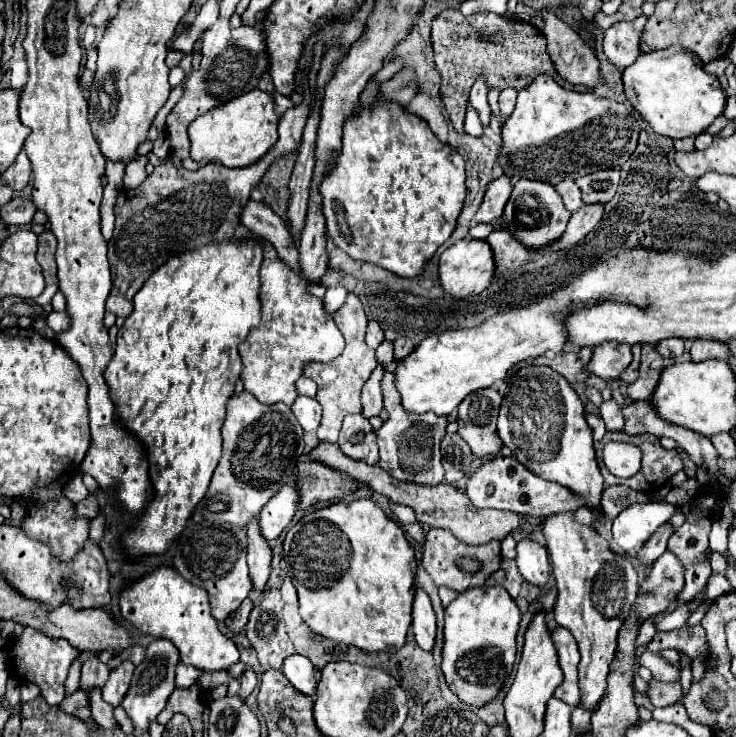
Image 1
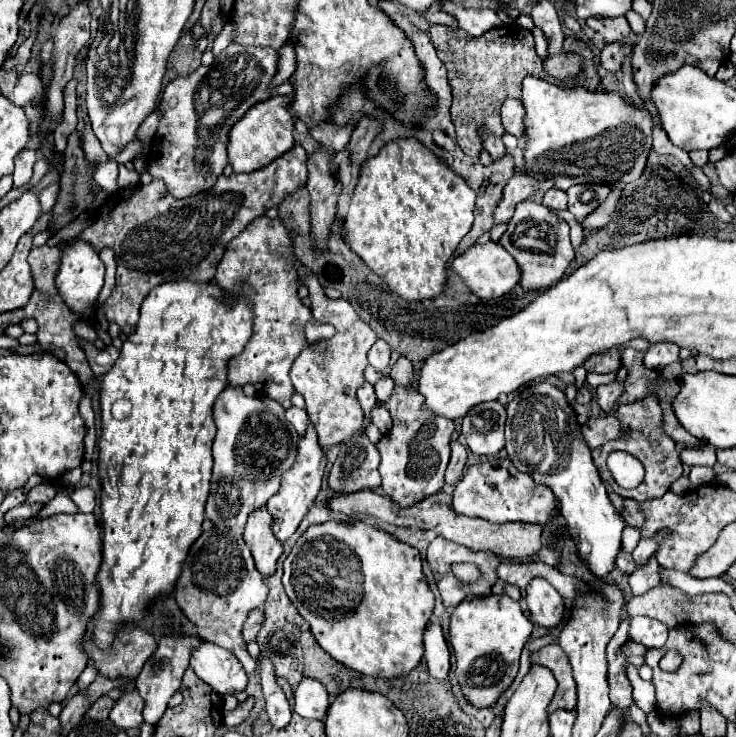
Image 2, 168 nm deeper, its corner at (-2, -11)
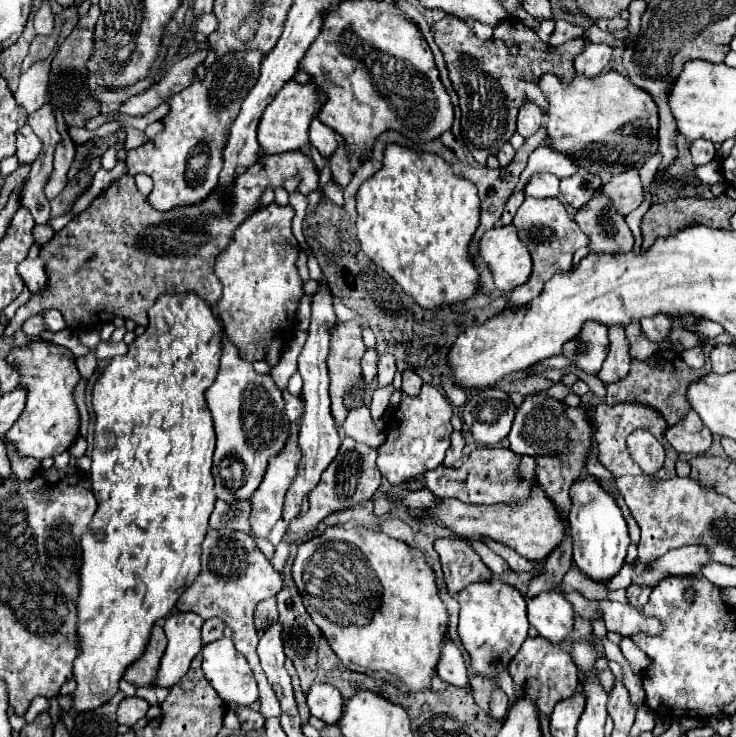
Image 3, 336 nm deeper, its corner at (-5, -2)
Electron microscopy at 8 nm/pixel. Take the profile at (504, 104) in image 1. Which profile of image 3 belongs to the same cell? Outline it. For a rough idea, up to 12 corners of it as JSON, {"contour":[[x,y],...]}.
{"contour":[[526,103],[518,113],[518,133],[534,135],[542,125],[542,111]]}

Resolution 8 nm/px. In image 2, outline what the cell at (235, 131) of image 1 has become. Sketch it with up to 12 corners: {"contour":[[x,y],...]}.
{"contour":[[289,96],[233,124],[233,172],[255,172],[293,148]]}

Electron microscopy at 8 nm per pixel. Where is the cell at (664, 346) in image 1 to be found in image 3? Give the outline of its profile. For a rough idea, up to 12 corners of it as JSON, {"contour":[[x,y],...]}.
{"contour":[[666,315],[642,319],[650,341],[664,341],[674,323]]}

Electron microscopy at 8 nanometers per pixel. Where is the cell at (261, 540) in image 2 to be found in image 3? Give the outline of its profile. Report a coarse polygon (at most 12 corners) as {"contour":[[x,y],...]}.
{"contour":[[298,423],[252,495],[252,533],[266,539],[298,471]]}

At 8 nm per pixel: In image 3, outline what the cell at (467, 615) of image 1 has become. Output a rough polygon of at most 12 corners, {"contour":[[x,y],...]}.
{"contour":[[500,579],[458,593],[472,669],[494,679],[526,641],[526,599]]}

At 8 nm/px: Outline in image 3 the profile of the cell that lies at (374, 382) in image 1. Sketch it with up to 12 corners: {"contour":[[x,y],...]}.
{"contour":[[366,349],[362,357],[362,375],[366,385],[376,377],[376,351]]}

